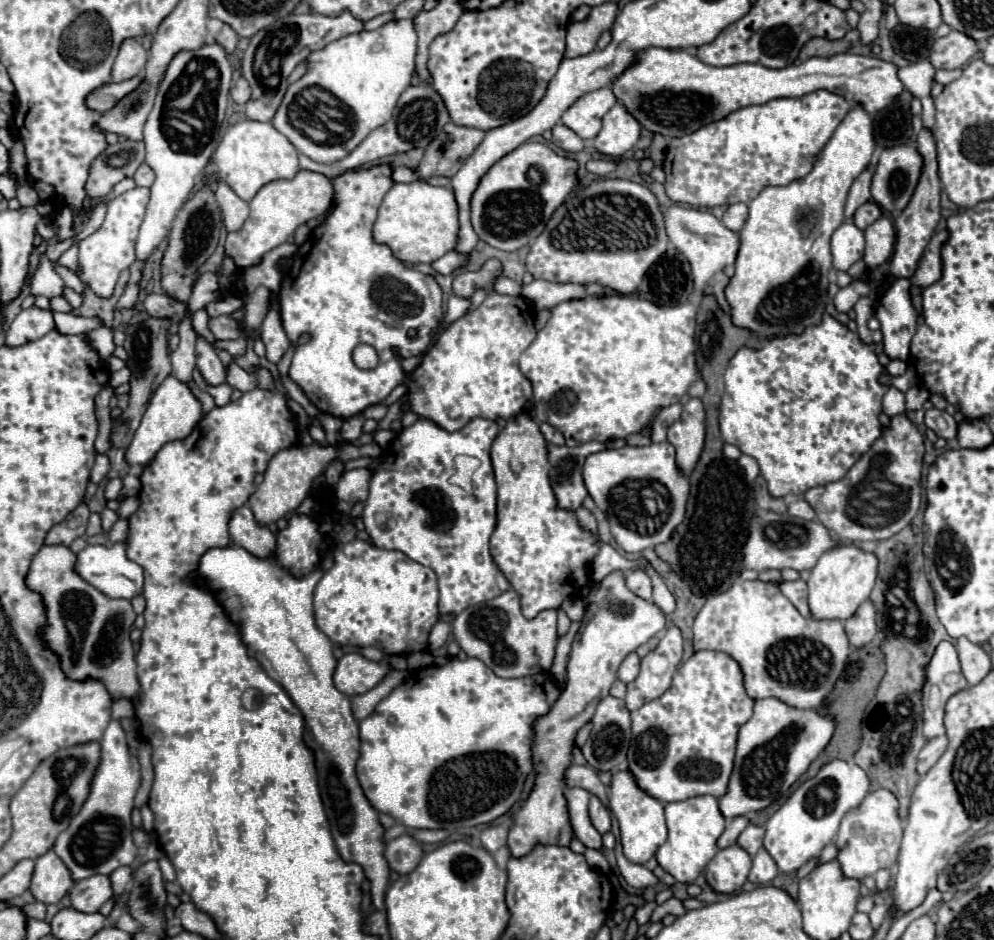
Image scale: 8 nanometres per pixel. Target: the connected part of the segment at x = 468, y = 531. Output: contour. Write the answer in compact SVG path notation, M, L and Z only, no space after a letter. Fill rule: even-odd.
M476 417L468 421L462 429L452 433L438 427L430 419L418 419L414 425L404 427L398 433L398 437L390 443L370 479L370 495L362 511L366 533L370 535L376 547L402 551L404 555L408 555L420 565L430 567L438 575L438 589L440 589L438 607L442 615L448 613L458 615L466 607L494 599L510 589L510 583L498 571L488 551L488 541L496 527L497 517L497 486L490 463L490 445L496 435L498 425L492 419ZM456 455L470 455L480 459L480 467L476 467L470 477L472 493L464 491L460 485L450 483L450 475L454 473L452 463Z

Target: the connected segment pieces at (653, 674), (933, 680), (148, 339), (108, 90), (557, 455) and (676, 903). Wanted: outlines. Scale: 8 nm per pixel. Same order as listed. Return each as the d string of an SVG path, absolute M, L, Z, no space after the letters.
M678 627L666 629L660 645L650 651L640 665L638 677L627 684L626 707L630 711L660 697L672 683L672 675L682 659L682 633Z
M942 641L938 645L928 669L924 685L924 737L934 739L944 735L944 705L946 701L966 689L968 683L962 677L958 655L952 643Z
M146 317L144 321L136 323L136 325L130 325L126 329L124 349L128 351L128 361L126 363L132 369L132 377L130 377L132 389L130 389L128 409L118 419L114 419L114 429L112 429L112 445L114 447L126 449L130 445L132 435L134 435L134 431L140 425L142 413L146 411L150 397L154 395L154 391L158 389L158 385L172 373L172 369L170 369L170 357L168 357L168 347L166 347L166 333L168 333L170 325L172 325L172 321L166 319L166 317L164 319Z
M134 77L134 79L130 79L130 81L120 81L120 83L110 81L110 83L94 89L94 91L86 97L86 107L94 109L94 111L98 111L98 113L108 111L110 107L116 105L118 99L122 99L126 93L134 91L140 81L142 81L140 77Z
M590 441L576 447L558 447L548 443L548 459L550 459L550 481L558 499L558 507L562 509L578 509L588 495L582 479L582 467L590 453L598 453L606 449L606 445L598 441Z
M672 897L672 899L668 899L668 901L664 901L662 905L658 905L654 911L652 911L652 923L656 923L656 921L660 921L660 919L664 919L664 915L668 915L668 913L672 913L672 915L684 915L686 913L686 907L684 907L684 903L680 901L680 899L676 899L676 897Z

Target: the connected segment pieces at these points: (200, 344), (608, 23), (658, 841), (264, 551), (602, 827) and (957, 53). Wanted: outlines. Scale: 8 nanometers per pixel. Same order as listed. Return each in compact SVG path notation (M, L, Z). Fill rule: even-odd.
M198 337L196 341L196 367L208 385L226 383L226 371L224 371L222 361L218 359L212 345L202 337Z
M602 3L592 7L586 19L568 27L564 57L578 57L590 53L596 47L600 33L612 27L616 15L618 15L616 3Z
M630 771L614 773L610 785L610 809L620 825L620 843L628 861L644 865L654 857L656 849L666 841L666 821L664 821L664 803L646 795L632 777Z
M242 505L232 511L228 531L234 545L242 545L244 549L250 549L250 553L258 557L268 557L276 549L274 533L268 527L256 523L248 505Z
M592 795L592 799L590 799L590 819L592 819L592 825L600 833L610 831L610 811L596 795Z
M950 31L946 37L940 37L932 45L930 63L936 69L956 69L964 67L978 53L978 43L966 33Z

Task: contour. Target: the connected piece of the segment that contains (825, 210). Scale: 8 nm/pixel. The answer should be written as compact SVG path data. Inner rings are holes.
M856 103L822 147L806 177L784 187L766 187L748 203L750 217L740 231L736 273L726 287L734 325L752 329L758 337L774 337L802 333L804 327L820 323L828 303L830 237L844 221L844 205L854 179L872 165L872 153L872 119Z

